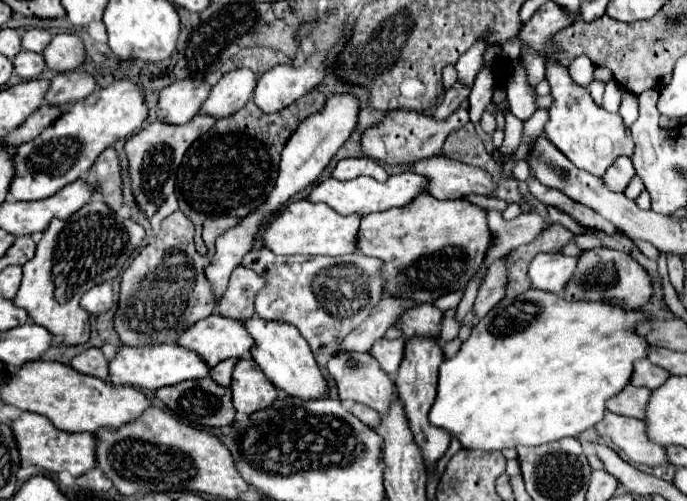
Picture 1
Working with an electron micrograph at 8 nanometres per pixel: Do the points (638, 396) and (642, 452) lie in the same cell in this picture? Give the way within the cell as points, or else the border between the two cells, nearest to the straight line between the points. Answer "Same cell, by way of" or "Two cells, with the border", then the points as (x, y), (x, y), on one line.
Two cells, with the border (605, 410), (610, 410), (612, 411), (612, 413), (617, 413), (618, 415), (625, 415), (626, 417), (635, 417), (636, 419), (643, 419)

